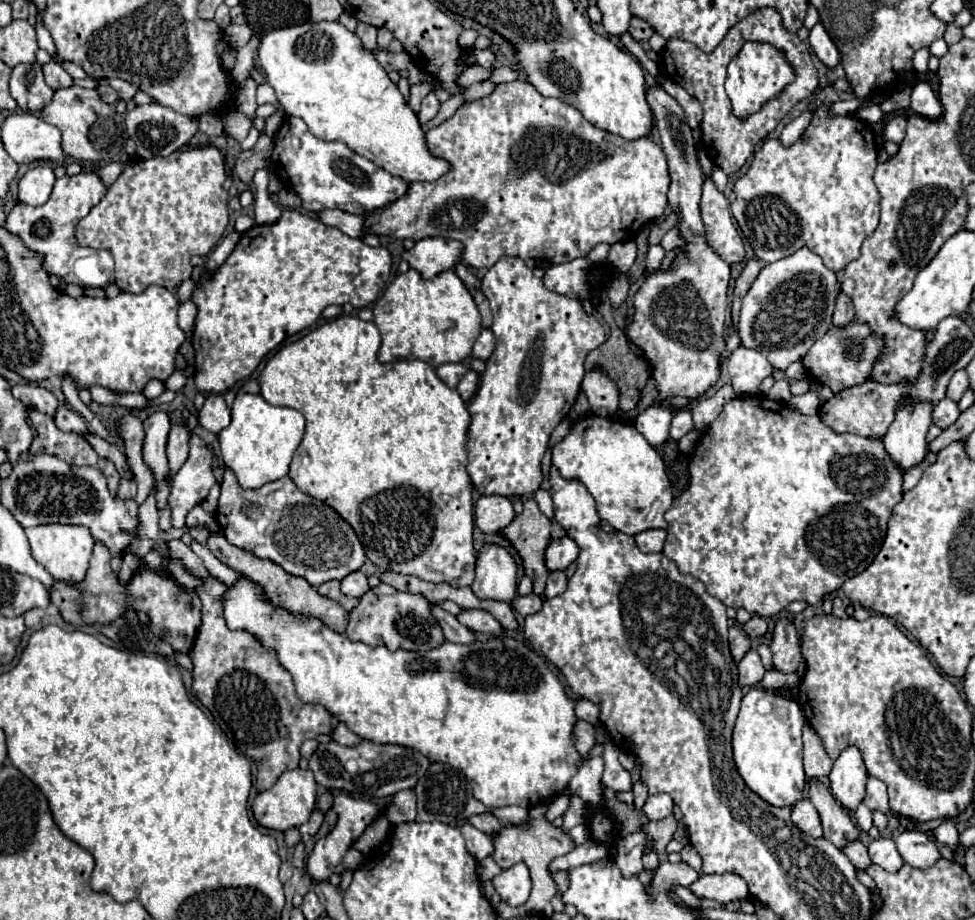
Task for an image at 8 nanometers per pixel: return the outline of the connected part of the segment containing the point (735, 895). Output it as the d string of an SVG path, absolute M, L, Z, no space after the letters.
M738 873L700 875L700 879L690 885L690 891L700 899L716 899L720 903L748 899L748 885Z

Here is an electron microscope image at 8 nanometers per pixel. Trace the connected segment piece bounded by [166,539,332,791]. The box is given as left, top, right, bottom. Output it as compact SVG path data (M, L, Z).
M180 539L168 541L168 559L180 561L188 573L200 579L194 593L202 601L202 625L198 629L190 659L194 663L194 697L212 713L214 721L236 747L256 761L258 791L270 789L282 771L296 769L300 745L320 733L332 731L328 709L314 703L302 703L296 695L292 675L278 663L272 649L260 645L248 631L232 631L224 621L224 583L216 581L204 567L202 559Z

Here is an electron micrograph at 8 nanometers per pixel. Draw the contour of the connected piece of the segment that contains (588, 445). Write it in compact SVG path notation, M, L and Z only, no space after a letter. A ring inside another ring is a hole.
M590 415L586 419L580 419L572 425L572 431L552 449L552 463L558 467L560 475L566 479L578 477L592 497L596 499L596 509L602 521L610 523L616 531L622 531L626 535L636 535L646 529L668 529L668 523L664 521L664 513L672 507L672 485L666 475L666 467L662 457L650 447L650 443L642 437L642 433L636 431L634 425L618 423L612 419L602 419L596 415ZM660 501L660 507L656 511L656 517L652 521L646 521L646 513L650 511L652 503Z

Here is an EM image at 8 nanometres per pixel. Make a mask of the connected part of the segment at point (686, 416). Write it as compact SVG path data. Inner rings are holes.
M680 409L676 411L674 419L672 419L672 427L670 427L670 437L672 439L680 439L686 433L690 433L694 429L694 421L692 421L692 413L690 409Z

